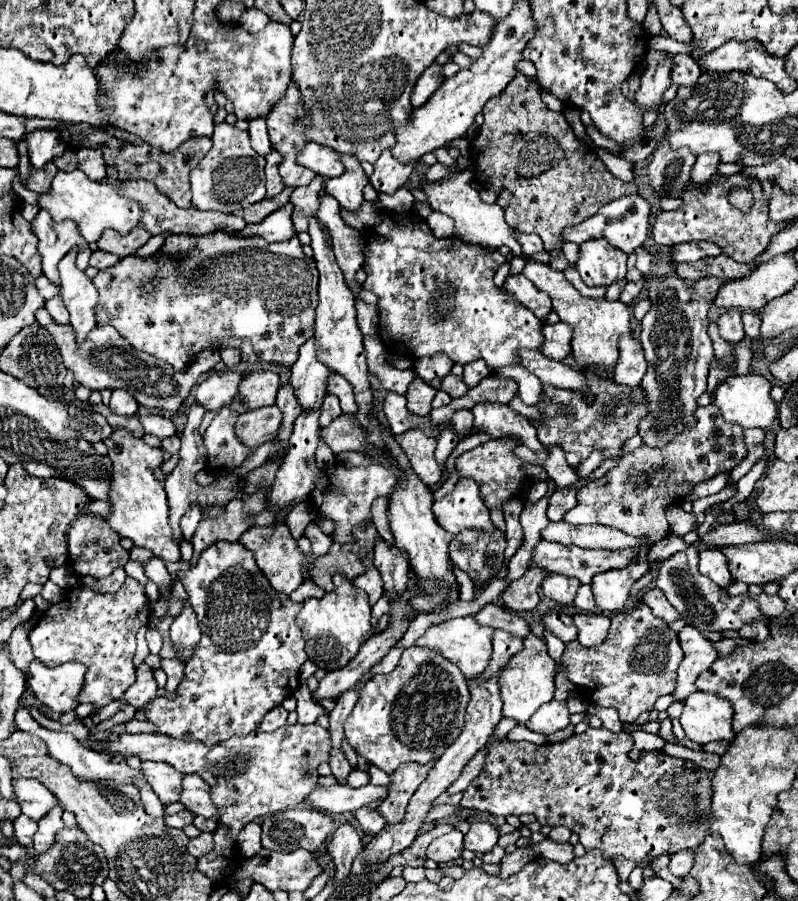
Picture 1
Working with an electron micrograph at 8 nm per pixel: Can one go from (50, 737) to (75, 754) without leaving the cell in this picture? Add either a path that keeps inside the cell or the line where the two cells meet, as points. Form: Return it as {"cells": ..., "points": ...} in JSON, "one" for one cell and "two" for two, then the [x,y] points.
{"cells":"one","points":[[61,750]]}

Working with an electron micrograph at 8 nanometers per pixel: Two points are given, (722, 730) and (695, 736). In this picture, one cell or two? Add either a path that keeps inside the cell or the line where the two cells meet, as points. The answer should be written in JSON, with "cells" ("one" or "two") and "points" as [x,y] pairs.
{"cells":"one","points":[[702,730]]}

